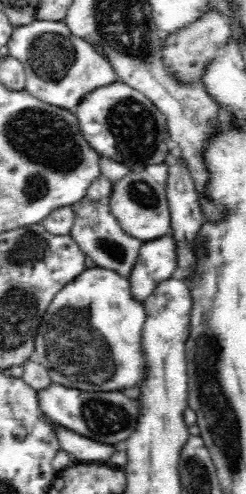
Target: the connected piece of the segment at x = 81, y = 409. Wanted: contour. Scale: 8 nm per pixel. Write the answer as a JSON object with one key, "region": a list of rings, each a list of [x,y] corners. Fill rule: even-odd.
{"region":[[[54,383],[37,391],[37,398],[41,412],[54,423],[108,445],[125,442],[137,430],[137,420],[141,418],[141,403],[119,391],[87,392]]]}

